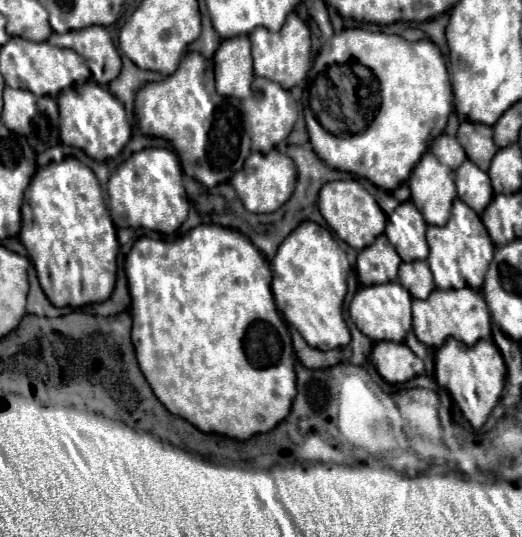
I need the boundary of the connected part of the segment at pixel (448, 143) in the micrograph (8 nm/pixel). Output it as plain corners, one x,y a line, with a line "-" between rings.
440,134
434,142
430,152
440,160
440,164
444,164
444,168
448,168
454,176
454,172
464,160
466,160
466,152
464,148
458,144
456,138
448,136
448,134

